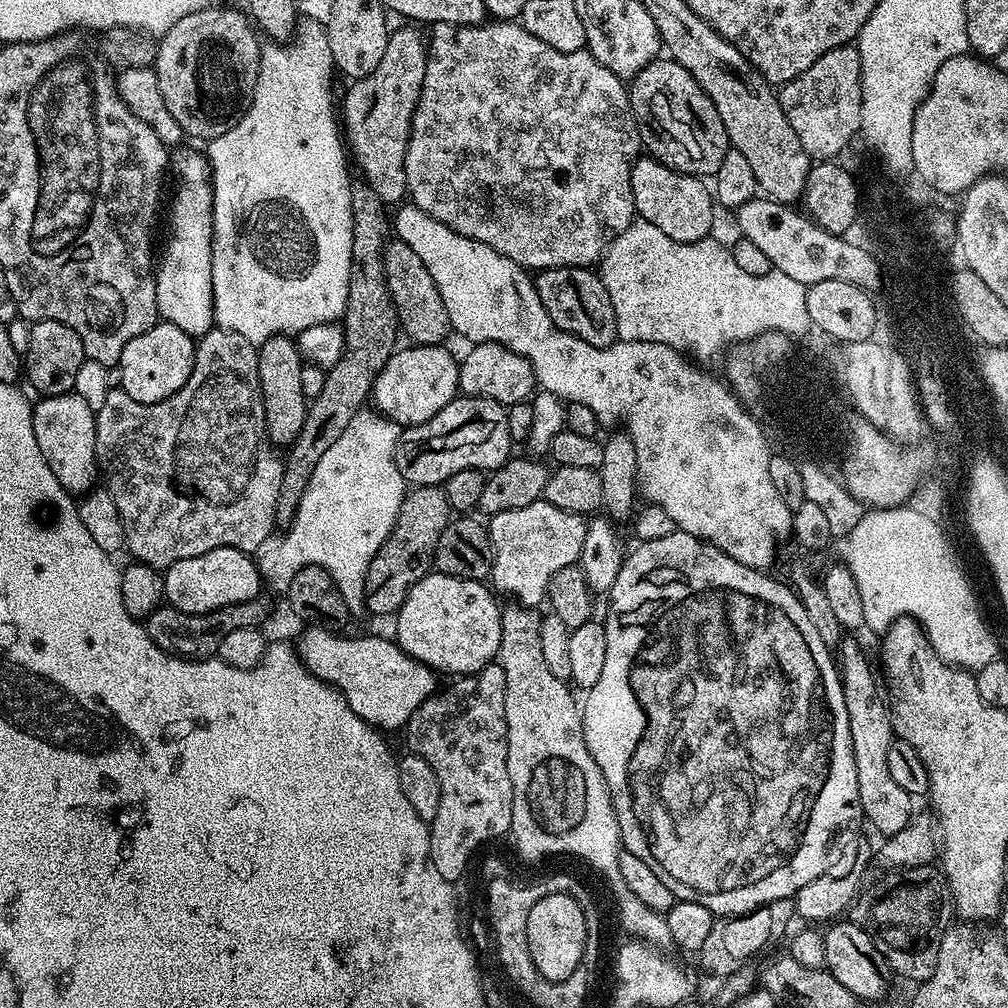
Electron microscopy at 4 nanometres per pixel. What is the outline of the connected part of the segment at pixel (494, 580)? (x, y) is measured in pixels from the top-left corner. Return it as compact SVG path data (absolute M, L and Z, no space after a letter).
M541 498L522 509L498 513L487 521L486 527L492 543L491 587L497 593L505 592L515 603L540 606L545 603L545 592L554 574L579 561L588 520L558 510L558 506Z

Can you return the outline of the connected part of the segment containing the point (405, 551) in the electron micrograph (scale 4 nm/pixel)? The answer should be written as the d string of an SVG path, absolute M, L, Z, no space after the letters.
M416 486L405 495L390 534L366 570L364 607L369 613L391 617L400 611L409 590L433 567L432 555L438 546L438 538L442 538L442 530L446 530L453 516L443 487Z

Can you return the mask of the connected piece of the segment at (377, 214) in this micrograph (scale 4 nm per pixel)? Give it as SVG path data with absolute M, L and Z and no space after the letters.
M356 182L352 185L350 194L350 218L352 219L352 241L350 242L350 282L348 283L348 297L342 317L344 330L344 352L334 362L334 366L326 371L326 386L322 386L318 398L314 398L308 405L302 422L302 430L298 430L298 438L287 445L286 455L283 457L284 473L280 479L278 502L276 503L276 523L287 526L292 523L296 511L302 500L302 494L312 475L314 466L318 466L322 454L338 442L342 430L350 426L350 422L365 407L370 396L370 389L376 380L376 375L386 366L386 362L397 351L396 336L398 337L398 321L396 307L392 304L392 296L388 293L386 278L384 277L384 245L390 236L390 220L384 217L386 206L374 194L367 182Z

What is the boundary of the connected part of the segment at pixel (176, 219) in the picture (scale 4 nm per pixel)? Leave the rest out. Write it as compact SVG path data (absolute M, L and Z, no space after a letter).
M203 151L180 152L171 157L170 168L180 175L172 209L168 212L168 241L154 268L156 310L159 319L178 326L187 336L205 336L214 326L212 318L212 182L208 157Z

